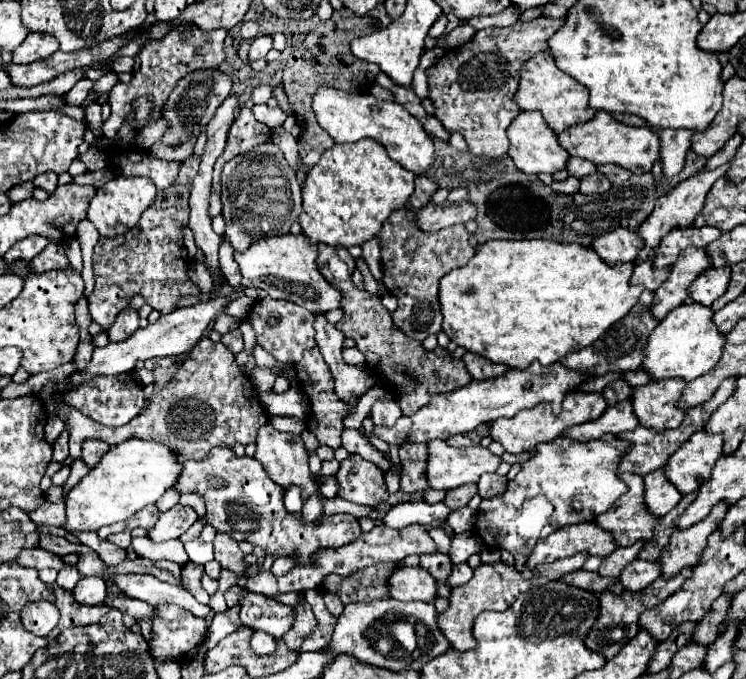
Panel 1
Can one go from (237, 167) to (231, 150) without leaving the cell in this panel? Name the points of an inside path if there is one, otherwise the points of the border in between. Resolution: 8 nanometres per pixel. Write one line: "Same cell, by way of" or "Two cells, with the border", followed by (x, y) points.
Two cells, with the border (221, 215), (223, 210), (221, 175), (226, 162), (271, 141)

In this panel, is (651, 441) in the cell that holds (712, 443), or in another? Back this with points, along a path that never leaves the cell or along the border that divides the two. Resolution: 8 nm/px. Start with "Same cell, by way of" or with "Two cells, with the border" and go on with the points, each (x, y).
Two cells, with the border (665, 467), (670, 456), (673, 456), (674, 452), (677, 452), (678, 448), (681, 448), (682, 444), (689, 440), (689, 434)

